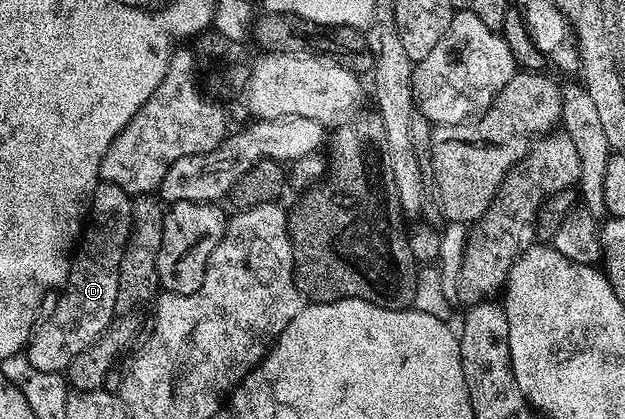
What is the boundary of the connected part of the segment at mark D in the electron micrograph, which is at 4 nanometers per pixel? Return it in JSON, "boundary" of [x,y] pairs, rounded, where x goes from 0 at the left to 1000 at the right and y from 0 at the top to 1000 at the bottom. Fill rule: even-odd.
{"boundary":[[[158,432],[141,484],[141,527],[112,618],[104,683],[91,704],[93,723],[74,761],[62,766],[38,828],[38,842],[56,878],[98,893],[160,800],[176,780],[192,728],[187,706],[189,642],[195,604],[206,578],[211,535],[211,468],[186,439]]]}

